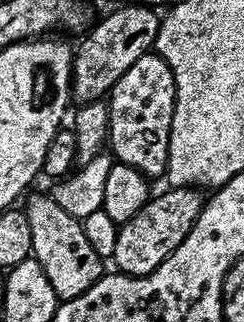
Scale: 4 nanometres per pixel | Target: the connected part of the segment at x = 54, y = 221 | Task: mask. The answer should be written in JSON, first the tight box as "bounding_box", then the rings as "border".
{"bounding_box":[23,193,103,300],"border":[[[48,193],[32,194],[23,202],[27,224],[31,224],[32,257],[47,274],[58,299],[68,300],[83,296],[83,292],[87,292],[87,288],[91,288],[91,284],[101,278],[103,259],[95,252],[95,248],[91,248],[81,227],[80,218],[71,216],[71,212],[63,212],[63,208],[59,208],[59,204],[55,204],[55,200]]]}

